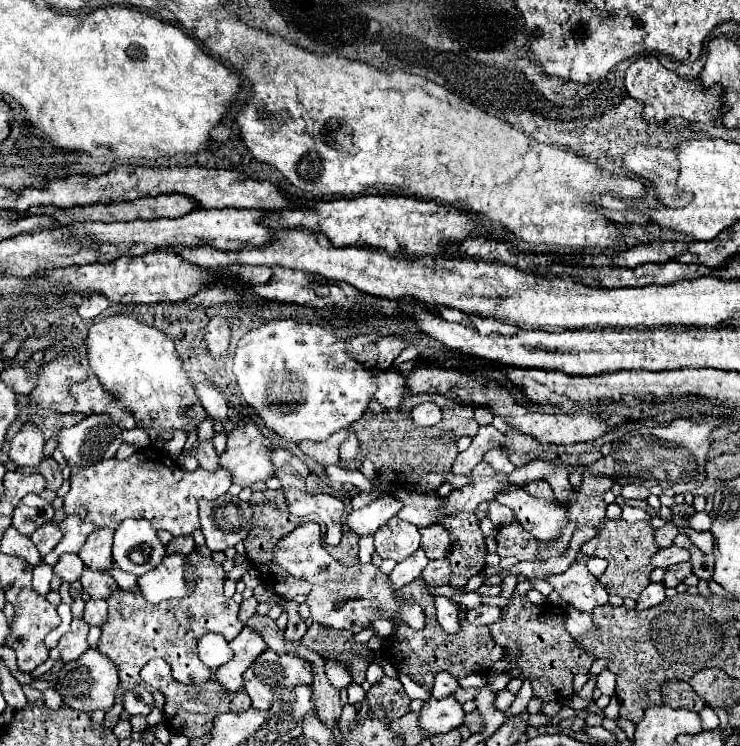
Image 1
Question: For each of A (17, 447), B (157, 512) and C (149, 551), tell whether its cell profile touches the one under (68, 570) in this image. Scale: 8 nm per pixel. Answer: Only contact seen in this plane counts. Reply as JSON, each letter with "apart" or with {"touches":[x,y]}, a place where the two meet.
{"A":"apart","B":{"touches":[64,554]},"C":"apart"}

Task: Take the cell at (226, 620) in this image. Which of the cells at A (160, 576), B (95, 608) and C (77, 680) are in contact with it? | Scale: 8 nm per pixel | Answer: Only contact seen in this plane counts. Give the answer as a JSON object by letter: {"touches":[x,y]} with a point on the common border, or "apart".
{"A":{"touches":[173,598]},"B":{"touches":[107,612]},"C":{"touches":[117,671]}}

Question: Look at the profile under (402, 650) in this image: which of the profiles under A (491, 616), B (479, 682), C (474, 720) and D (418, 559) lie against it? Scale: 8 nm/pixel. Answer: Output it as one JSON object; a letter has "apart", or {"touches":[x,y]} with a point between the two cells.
{"A":{"touches":[474,623]},"B":{"touches":[474,673]},"C":"apart","D":{"touches":[408,583]}}

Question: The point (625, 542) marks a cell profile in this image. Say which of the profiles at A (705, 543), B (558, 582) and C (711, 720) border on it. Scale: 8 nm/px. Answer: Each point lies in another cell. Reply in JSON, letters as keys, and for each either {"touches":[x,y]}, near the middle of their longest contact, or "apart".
{"A":"apart","B":{"touches":[603,587]},"C":"apart"}

